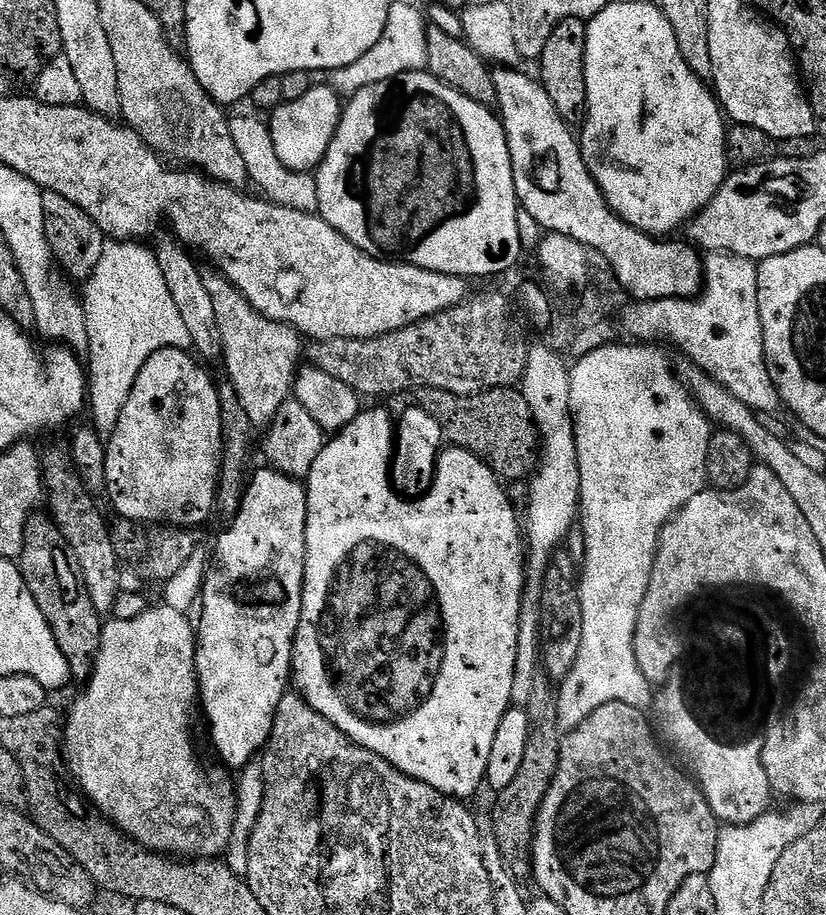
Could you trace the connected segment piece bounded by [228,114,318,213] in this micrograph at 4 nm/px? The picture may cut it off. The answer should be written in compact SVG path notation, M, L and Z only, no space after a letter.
M233 115L228 121L230 138L234 138L234 146L238 146L238 154L242 154L242 162L246 162L248 180L256 183L261 188L259 191L274 204L292 208L292 200L294 200L299 212L315 213L318 209L318 186L315 175L295 172L286 167L282 158L278 158L278 150L274 150L271 127L265 121L263 124L258 118L259 115L252 115L254 116Z

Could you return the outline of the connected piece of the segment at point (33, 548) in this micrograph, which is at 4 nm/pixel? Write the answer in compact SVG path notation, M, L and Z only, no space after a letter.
M56 530L29 531L24 537L24 552L20 555L18 567L34 602L38 602L38 610L42 610L62 654L68 660L71 675L84 682L91 677L96 655L100 653L102 616L82 587L81 577L73 567L69 553L62 547L61 540Z

